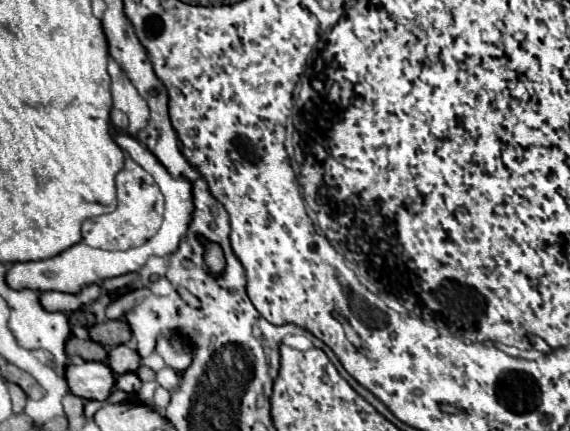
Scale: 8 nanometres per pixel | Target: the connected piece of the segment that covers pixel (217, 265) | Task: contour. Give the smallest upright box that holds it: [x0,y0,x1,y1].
[205,242,225,274]

